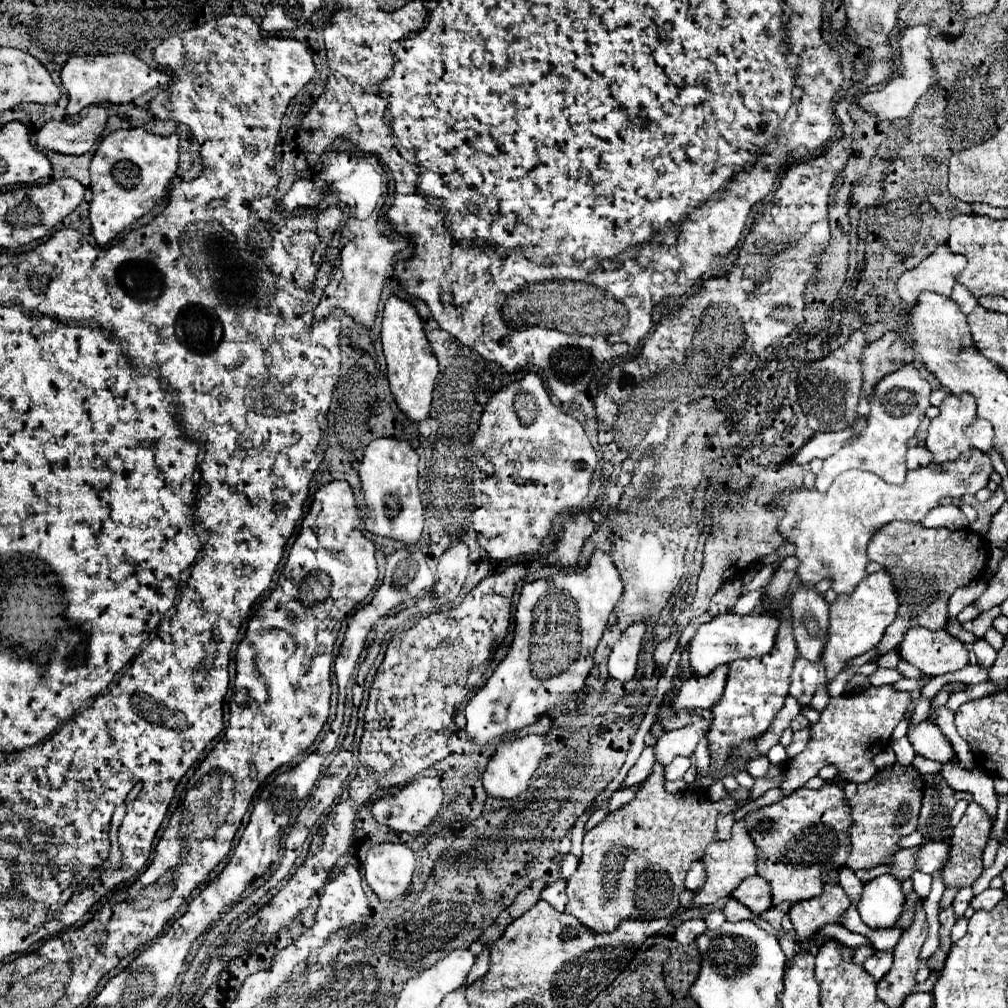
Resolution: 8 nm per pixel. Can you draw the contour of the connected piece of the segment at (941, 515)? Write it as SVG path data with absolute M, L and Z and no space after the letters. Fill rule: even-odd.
M956 505L938 506L926 513L926 517L920 521L924 527L968 527L968 519Z

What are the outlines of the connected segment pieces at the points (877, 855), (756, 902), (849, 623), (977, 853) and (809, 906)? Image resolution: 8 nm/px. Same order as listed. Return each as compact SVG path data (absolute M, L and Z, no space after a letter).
M898 763L878 769L874 779L858 785L858 793L850 799L854 825L850 829L852 851L846 865L852 871L874 868L882 864L886 857L892 858L899 851L900 840L910 833L905 831L916 831L918 827L922 793L924 781L920 773L912 765L904 767Z
M756 875L750 879L744 879L732 893L734 899L744 903L754 911L754 915L760 915L768 909L772 909L772 889L770 883L766 883L764 877Z
M888 571L868 575L868 579L864 579L852 595L838 595L838 599L830 605L828 643L822 659L826 665L828 681L832 681L842 671L842 663L846 659L862 655L880 643L886 627L896 619L898 607L900 607L898 591Z
M972 801L964 811L950 843L954 843L954 855L942 869L946 889L970 887L982 873L982 851L988 843L992 819L984 817L984 807Z
M826 875L826 887L822 895L798 901L790 907L790 919L798 941L798 951L816 951L816 939L820 937L820 931L828 923L838 925L848 907L850 899L846 899L846 893L838 883L838 875Z

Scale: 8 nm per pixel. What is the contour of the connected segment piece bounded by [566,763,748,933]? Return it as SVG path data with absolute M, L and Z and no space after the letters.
M656 763L652 767L650 777L642 783L638 795L618 811L612 811L602 823L598 823L584 835L584 855L576 873L568 879L566 885L566 913L578 917L578 921L592 933L614 931L624 919L650 921L674 915L680 907L680 895L686 891L684 877L688 867L704 857L704 851L712 841L718 841L716 815L730 813L736 809L738 803L746 801L748 791L742 787L738 787L726 799L720 799L716 803L710 803L706 793L702 795L702 791L684 789L678 793L668 793L664 789L662 767L660 763Z

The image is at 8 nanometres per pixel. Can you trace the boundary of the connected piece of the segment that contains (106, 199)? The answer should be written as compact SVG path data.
M142 127L118 129L104 137L90 163L90 221L100 247L108 245L126 227L146 215L164 199L170 179L178 169L178 135L160 137Z

